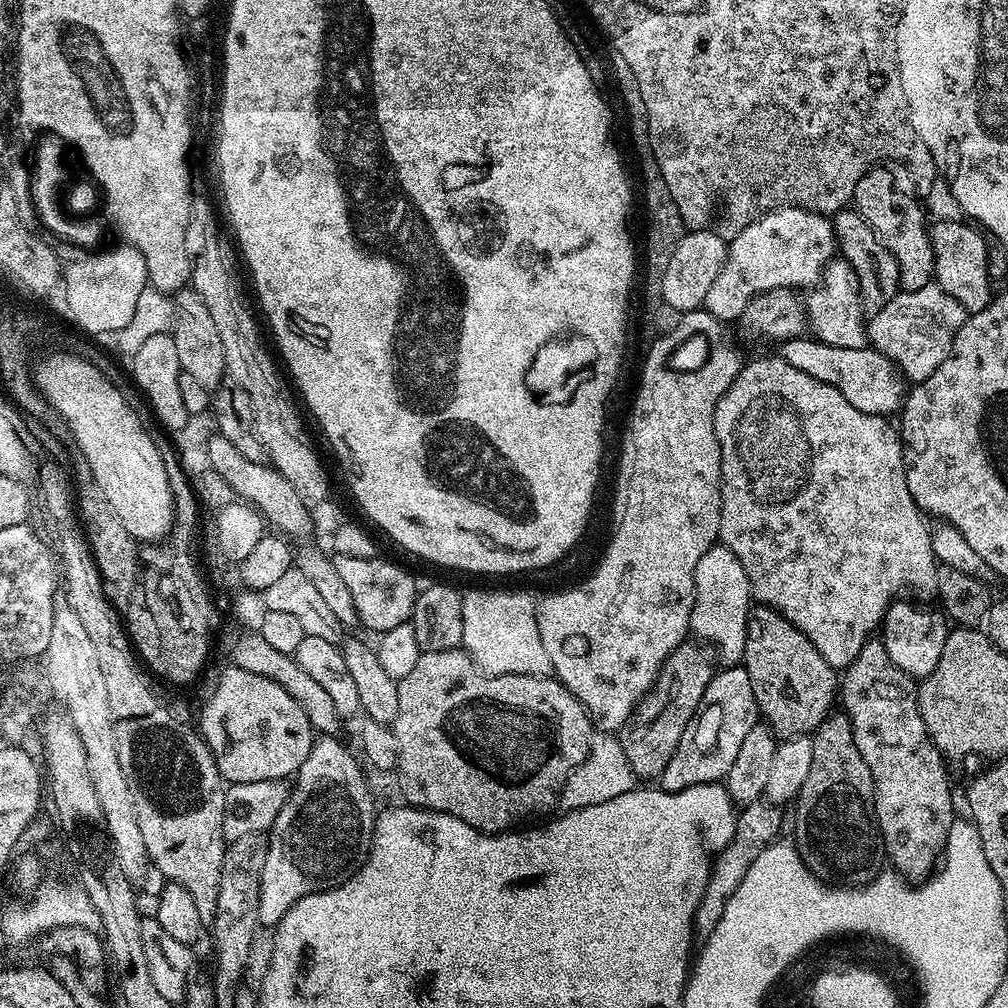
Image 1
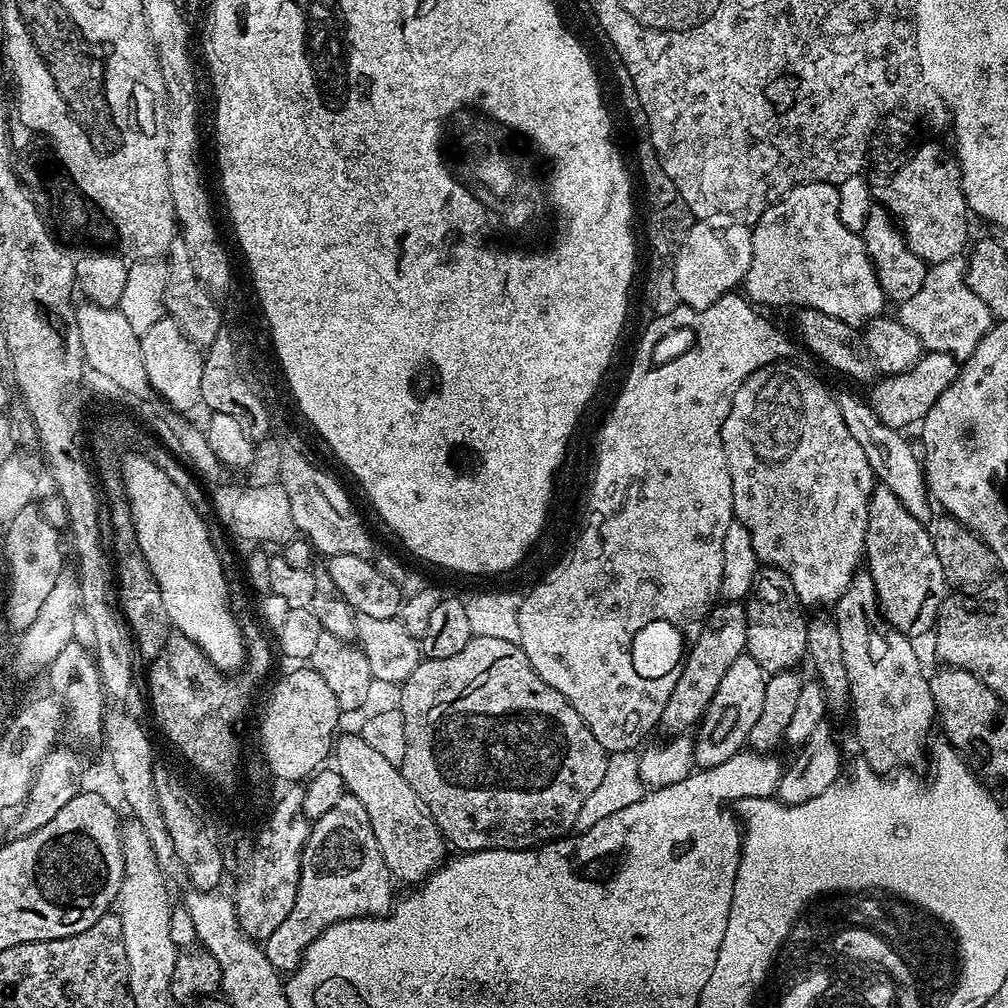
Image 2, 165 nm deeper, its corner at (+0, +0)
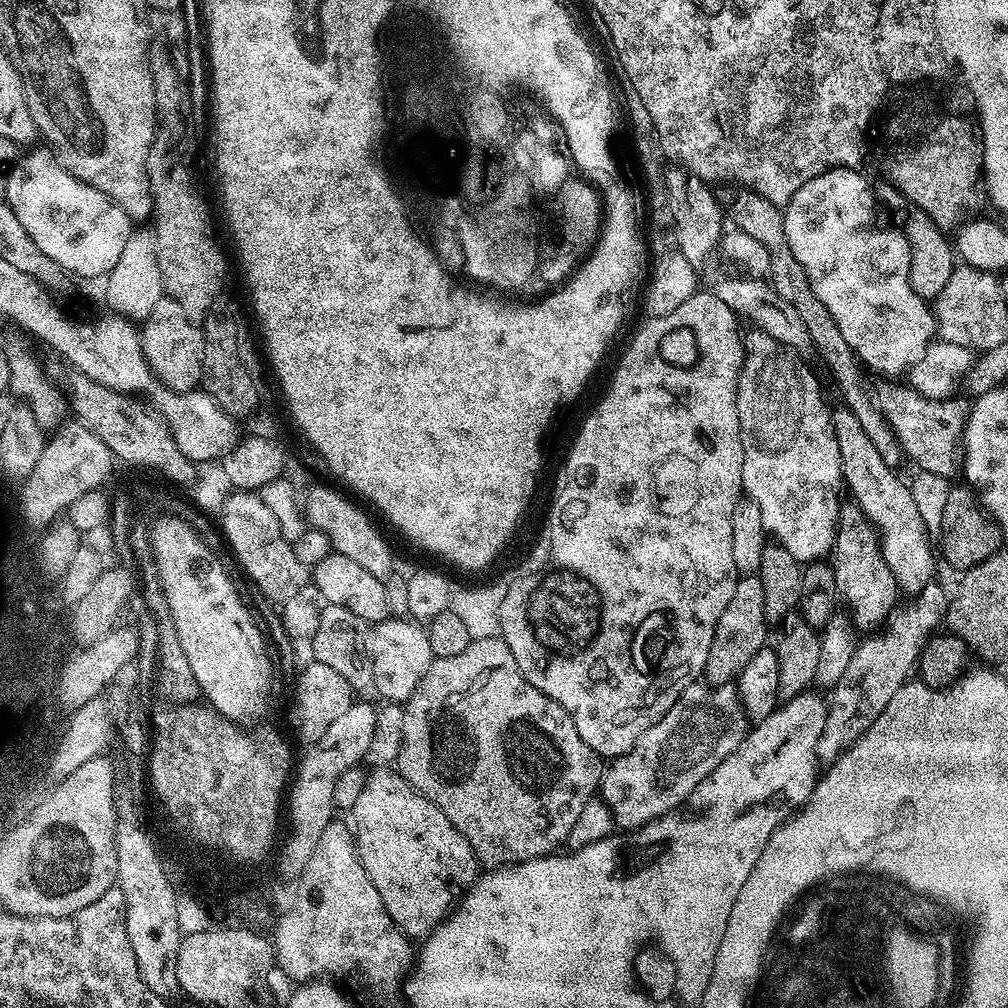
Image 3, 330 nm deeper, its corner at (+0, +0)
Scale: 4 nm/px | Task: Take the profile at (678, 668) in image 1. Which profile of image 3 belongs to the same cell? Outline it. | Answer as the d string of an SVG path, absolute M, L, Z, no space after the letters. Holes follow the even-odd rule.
M744 574L734 586L734 598L722 610L722 618L718 618L718 626L714 630L714 642L710 642L710 658L706 658L704 676L712 684L724 684L727 680L735 681L741 670L758 654L758 650L766 647L764 640L768 636L769 613L764 611L766 594L762 594L762 582L759 575Z

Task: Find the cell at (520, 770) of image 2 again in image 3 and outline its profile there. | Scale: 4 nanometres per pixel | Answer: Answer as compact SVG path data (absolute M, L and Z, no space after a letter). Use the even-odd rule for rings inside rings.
M494 634L490 638L470 641L462 654L441 656L434 659L415 693L404 705L404 721L402 722L402 742L404 748L398 754L394 765L401 778L420 795L425 796L446 818L450 818L453 826L470 842L476 859L485 869L495 870L514 864L525 864L528 860L537 860L540 856L550 856L557 851L559 844L568 839L570 830L578 822L584 807L597 795L600 782L604 779L605 761L586 742L582 742L582 734L578 734L578 726L574 726L574 718L558 702L554 702L542 690L530 686L518 670L518 662L514 662L514 654L510 654L510 646Z

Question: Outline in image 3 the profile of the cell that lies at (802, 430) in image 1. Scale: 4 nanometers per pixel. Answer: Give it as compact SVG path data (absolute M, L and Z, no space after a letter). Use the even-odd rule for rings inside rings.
M751 330L752 332L745 331L744 337L744 365L740 367L740 377L738 378L738 386L736 387L736 413L738 414L738 426L740 427L740 437L742 438L742 450L744 451L744 461L742 462L742 482L744 483L742 492L745 497L754 502L758 502L758 510L762 513L762 522L764 523L765 533L771 534L772 532L775 539L785 548L790 550L790 554L794 554L794 558L801 562L817 561L819 558L824 558L829 555L832 551L832 546L835 542L836 532L836 520L839 518L839 510L842 503L842 497L840 497L840 488L842 492L842 485L844 484L844 471L842 470L842 458L838 454L838 438L834 438L834 426L832 425L832 414L829 405L824 405L824 396L820 393L820 384L816 381L814 373L808 369L808 364L803 360L801 353L797 349L790 348L788 345L778 342L765 332L759 330Z

